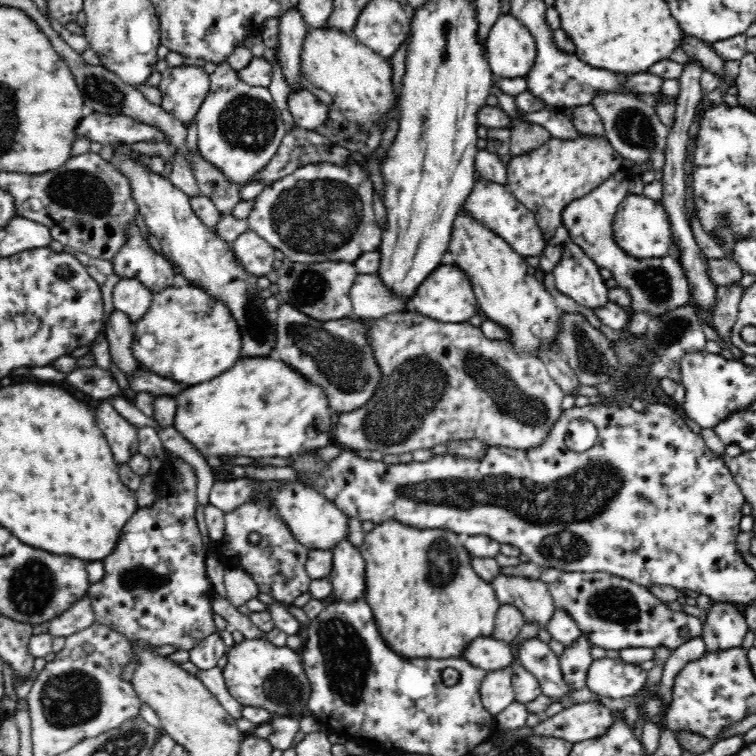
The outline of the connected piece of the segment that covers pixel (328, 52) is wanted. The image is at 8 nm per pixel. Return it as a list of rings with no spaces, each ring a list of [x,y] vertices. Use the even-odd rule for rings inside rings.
[[[328,26],[309,30],[304,38],[302,74],[312,86],[326,91],[334,100],[332,107],[340,109],[349,122],[356,122],[360,130],[366,130],[364,127],[366,122],[370,122],[372,127],[376,126],[374,122],[384,118],[390,108],[396,105],[396,98],[399,95],[399,92],[393,88],[392,66],[389,60],[360,43],[352,33],[345,34]]]

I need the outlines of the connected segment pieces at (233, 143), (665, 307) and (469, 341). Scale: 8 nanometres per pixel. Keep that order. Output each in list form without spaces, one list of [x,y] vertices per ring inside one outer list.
[[[227,61],[217,66],[216,71],[209,74],[210,92],[195,116],[197,145],[204,160],[224,173],[230,182],[245,185],[272,161],[278,152],[278,146],[282,144],[282,138],[287,134],[286,126],[268,87],[252,87],[244,83],[239,72],[232,69]]]
[[[623,172],[614,173],[598,188],[564,207],[561,221],[569,232],[569,240],[582,247],[582,250],[600,268],[610,270],[618,287],[627,289],[632,301],[628,307],[631,312],[647,312],[651,318],[658,318],[662,314],[689,305],[691,294],[681,264],[671,255],[638,259],[626,254],[616,243],[613,235],[613,220],[619,204],[630,192],[628,184],[630,180]]]
[[[406,310],[404,312],[394,312],[388,316],[376,319],[362,319],[356,317],[364,323],[366,327],[366,337],[372,345],[372,354],[376,357],[376,363],[382,371],[380,384],[374,392],[374,396],[362,408],[354,412],[344,412],[338,414],[335,443],[344,449],[355,450],[380,450],[382,454],[402,454],[404,452],[414,452],[420,448],[432,448],[450,441],[482,441],[490,446],[500,446],[504,448],[518,448],[528,450],[528,448],[538,448],[544,444],[548,438],[548,432],[552,430],[552,424],[562,414],[562,400],[565,392],[559,384],[552,379],[546,365],[538,356],[530,356],[527,352],[516,354],[513,348],[505,340],[492,340],[484,336],[481,327],[473,326],[469,321],[461,323],[441,323],[440,321],[421,315],[418,311]]]

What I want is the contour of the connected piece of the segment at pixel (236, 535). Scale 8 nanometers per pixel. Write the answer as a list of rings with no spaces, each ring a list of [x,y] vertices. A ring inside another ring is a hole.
[[[258,488],[252,501],[240,505],[233,512],[225,514],[224,538],[220,542],[215,543],[214,549],[225,569],[244,570],[252,577],[254,583],[258,586],[259,592],[272,595],[280,603],[292,605],[292,602],[298,596],[308,592],[309,585],[313,582],[313,579],[305,570],[309,550],[296,541],[296,538],[290,533],[287,524],[280,519],[280,514],[276,513],[276,509],[272,509],[272,498],[265,490],[259,490]],[[252,532],[260,535],[258,544],[250,542],[250,534]]]

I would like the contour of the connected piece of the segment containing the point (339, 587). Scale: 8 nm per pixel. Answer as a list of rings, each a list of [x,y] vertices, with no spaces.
[[[340,540],[332,548],[333,568],[329,580],[332,582],[332,596],[352,602],[354,598],[364,598],[366,568],[364,557],[358,547],[349,540]]]

